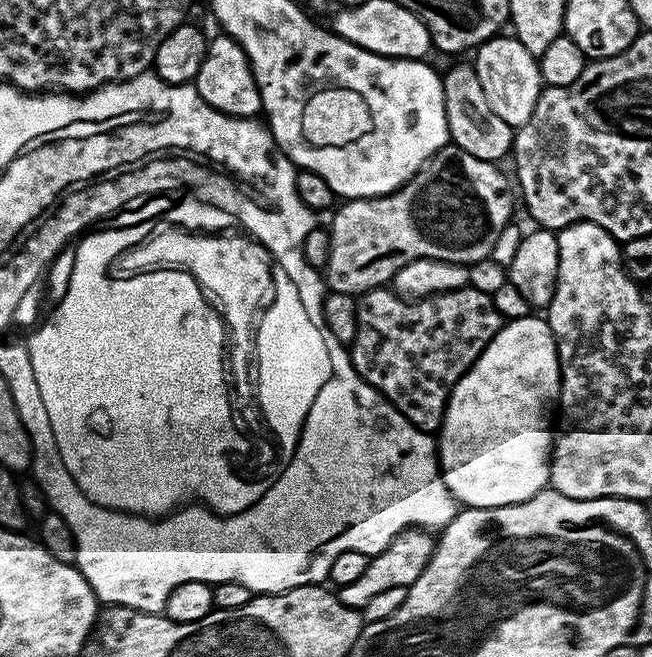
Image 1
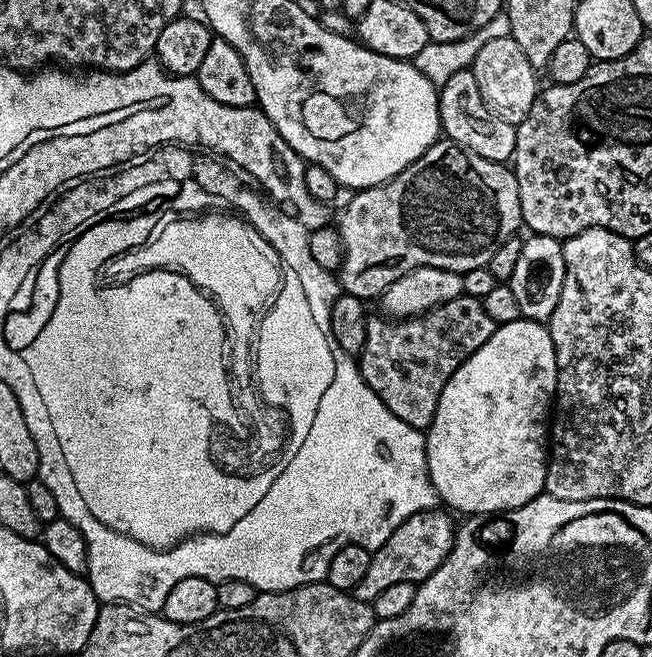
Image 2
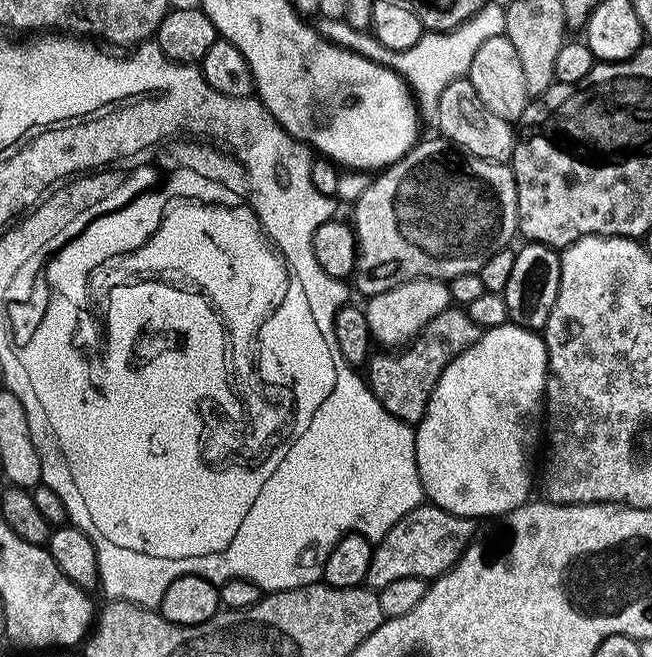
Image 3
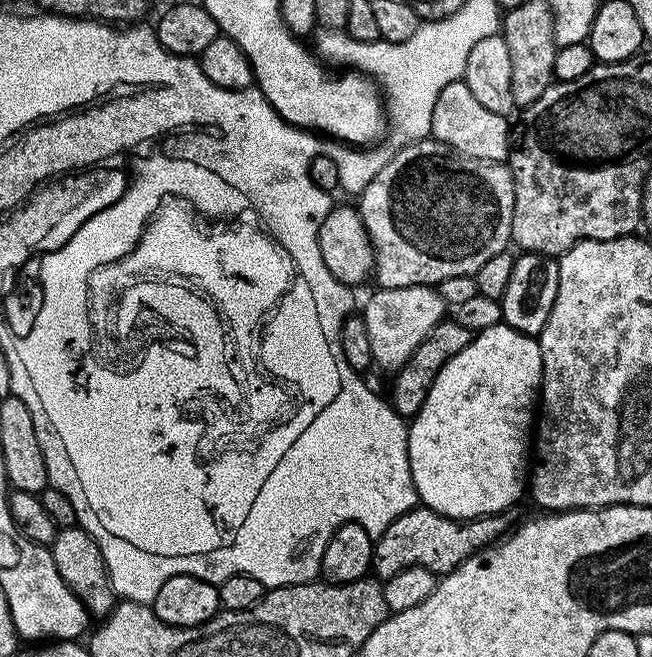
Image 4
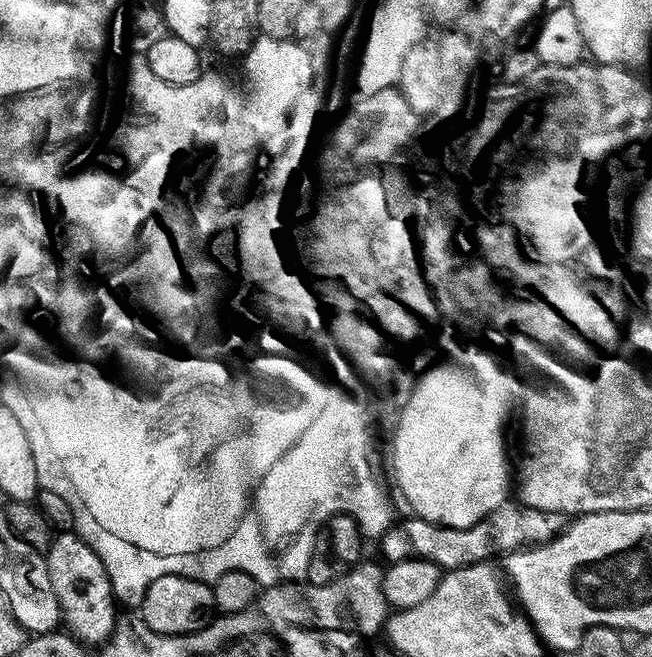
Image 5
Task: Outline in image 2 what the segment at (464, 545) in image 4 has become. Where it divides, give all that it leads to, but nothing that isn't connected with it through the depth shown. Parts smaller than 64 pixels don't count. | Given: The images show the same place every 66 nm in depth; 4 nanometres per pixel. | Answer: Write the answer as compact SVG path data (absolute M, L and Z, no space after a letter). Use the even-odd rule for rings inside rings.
M440 511L419 512L406 518L392 531L390 538L386 538L386 542L382 542L382 546L372 552L370 567L362 577L362 582L358 582L358 586L354 589L354 595L359 600L374 601L378 598L378 594L383 594L397 582L410 582L418 586L423 580L430 578L434 570L442 566L442 562L446 562L456 541L457 525L452 524L447 511L444 511L445 513Z

